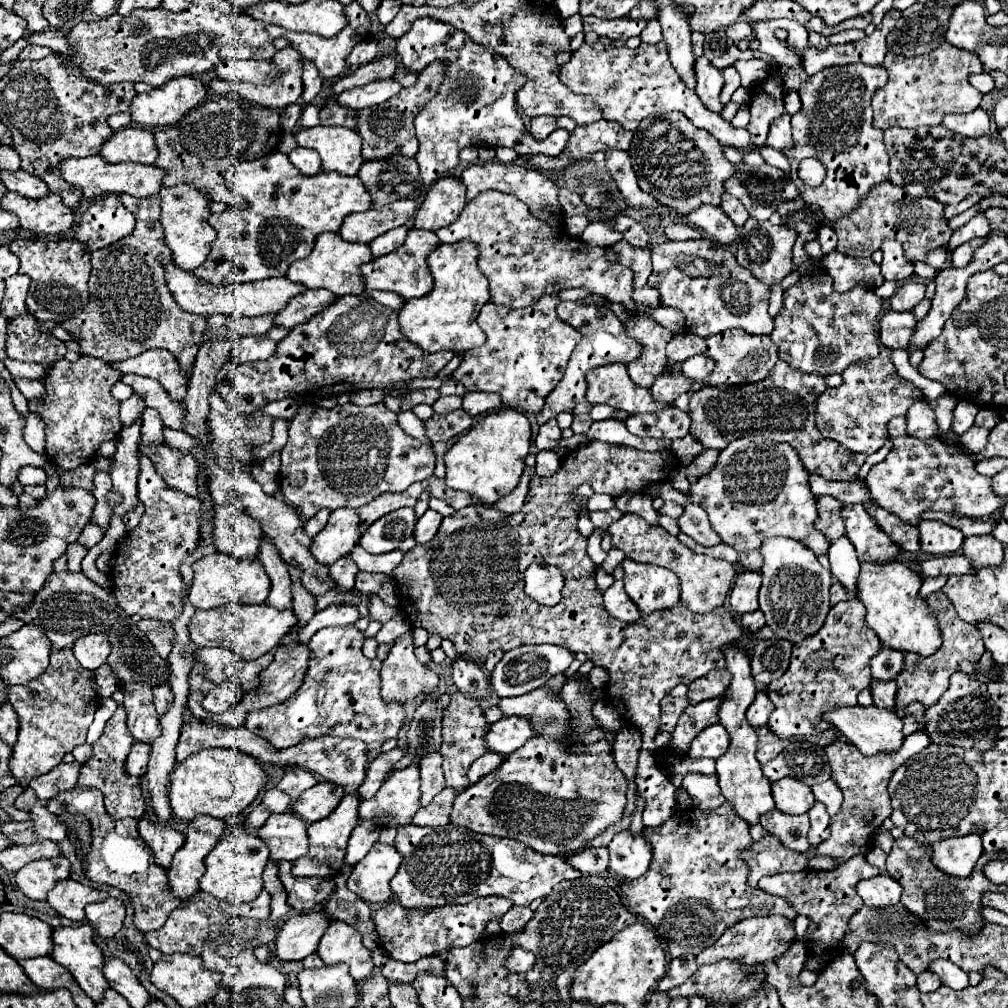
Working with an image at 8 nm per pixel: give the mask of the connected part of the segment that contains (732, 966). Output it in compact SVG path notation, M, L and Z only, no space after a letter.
M718 961L712 965L702 965L686 983L668 991L668 997L692 997L700 995L708 1001L730 1001L738 1003L756 995L758 987L764 983L762 965L756 967L754 975L746 977L738 963Z

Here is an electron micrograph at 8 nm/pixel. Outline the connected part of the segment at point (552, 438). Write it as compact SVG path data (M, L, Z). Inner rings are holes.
M550 419L548 423L544 423L544 425L540 427L540 431L538 431L536 439L534 439L534 445L536 445L538 451L554 451L554 453L558 453L560 457L564 457L564 455L566 455L566 449L558 447L558 441L560 441L560 439L562 439L560 427L556 425L556 419Z

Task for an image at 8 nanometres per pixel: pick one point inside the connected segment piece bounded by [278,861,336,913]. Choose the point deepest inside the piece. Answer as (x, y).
(303, 892)

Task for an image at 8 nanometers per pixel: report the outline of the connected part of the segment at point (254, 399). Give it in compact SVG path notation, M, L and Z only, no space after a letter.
M364 291L360 295L346 295L340 297L334 305L324 309L322 313L314 315L308 323L298 325L278 343L276 353L272 359L244 363L236 366L235 371L227 371L227 364L216 374L216 391L234 411L238 413L254 413L264 405L280 399L288 399L290 395L342 395L354 393L362 389L374 387L388 387L396 381L410 381L418 377L436 377L436 373L454 357L450 351L436 351L426 353L414 343L404 339L398 315L400 307L404 307L404 299L396 297L392 291Z

